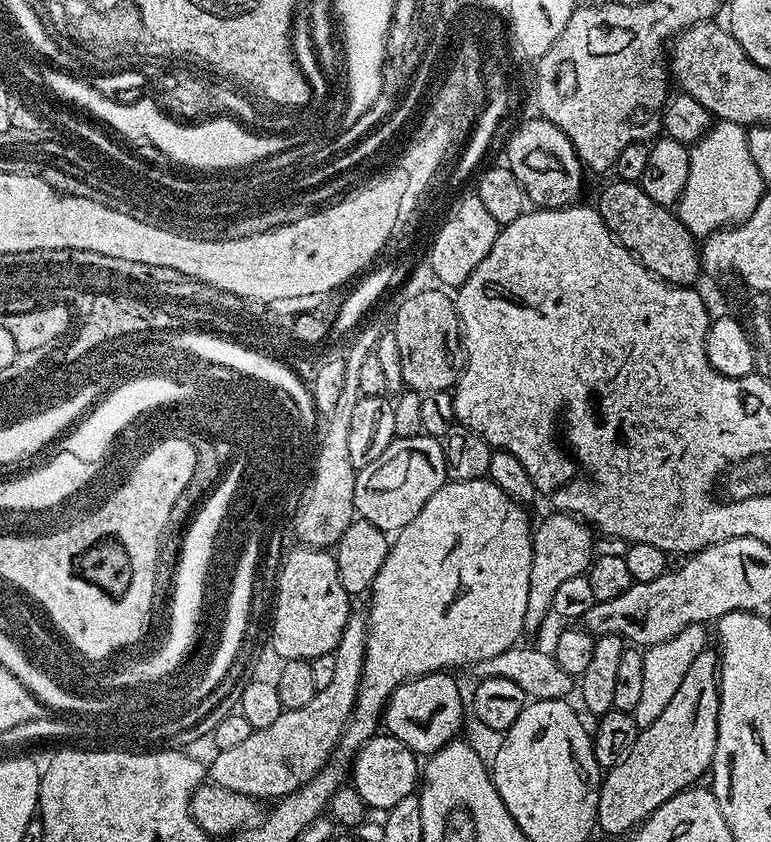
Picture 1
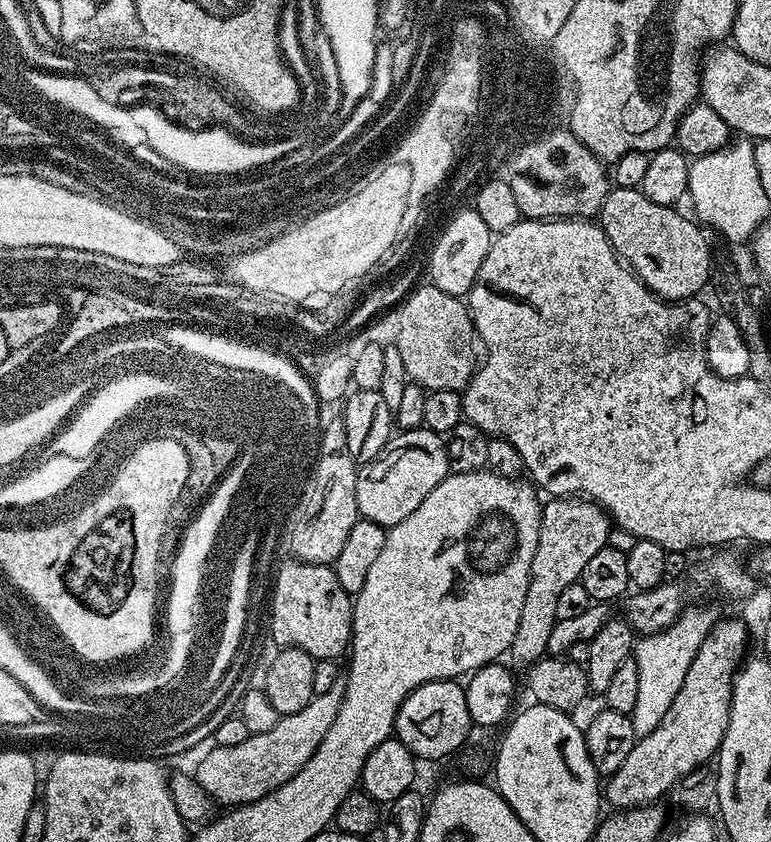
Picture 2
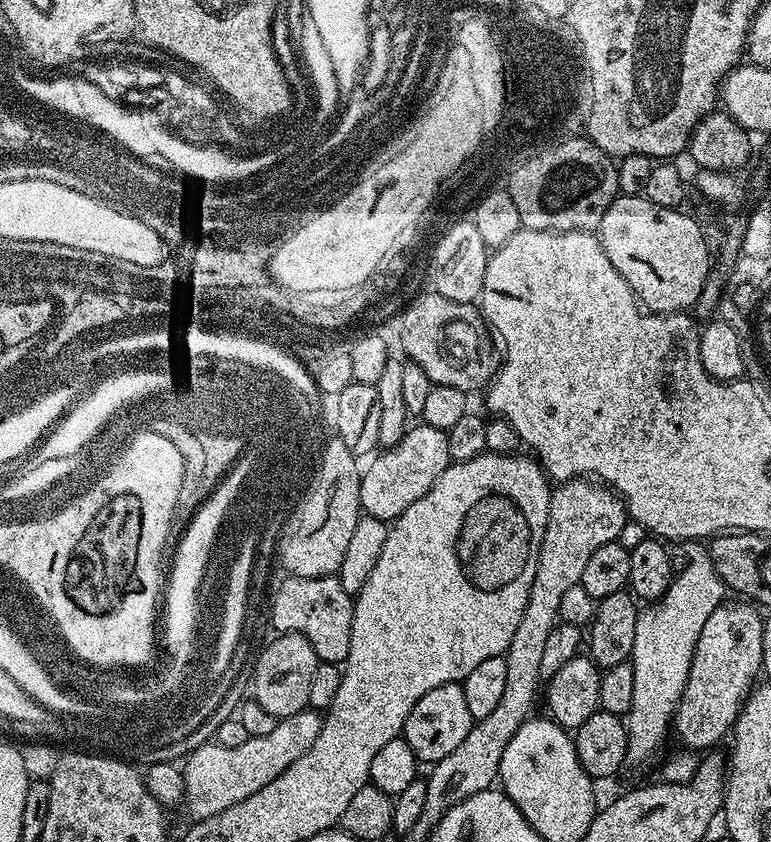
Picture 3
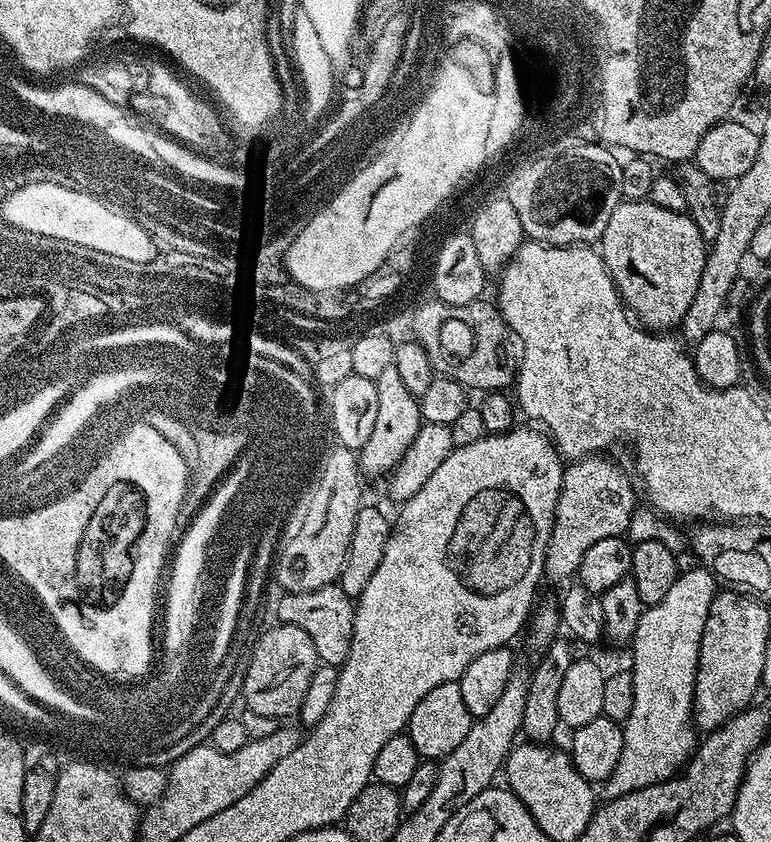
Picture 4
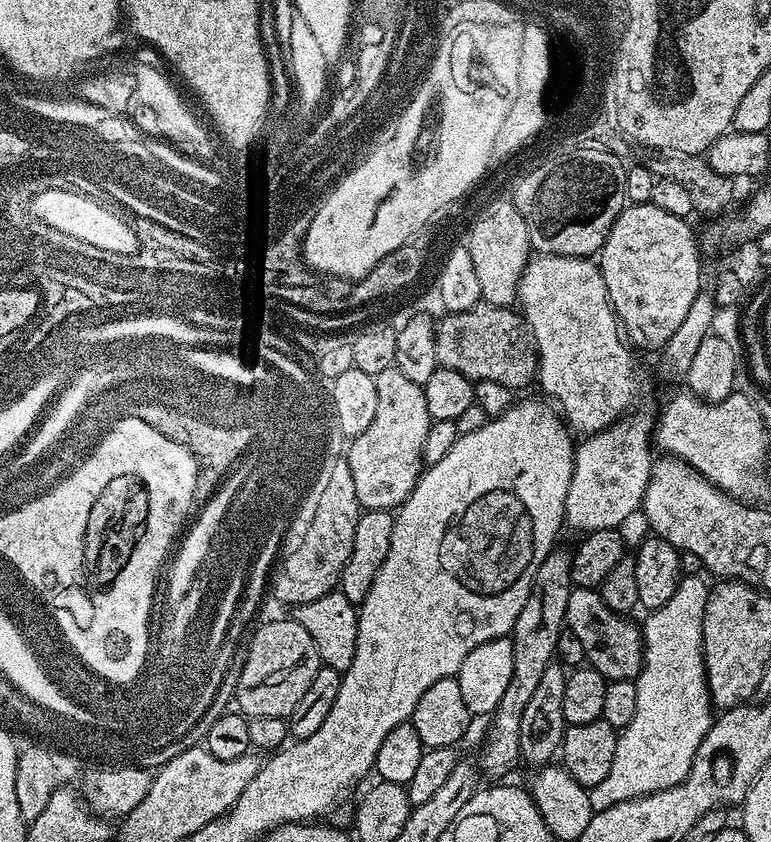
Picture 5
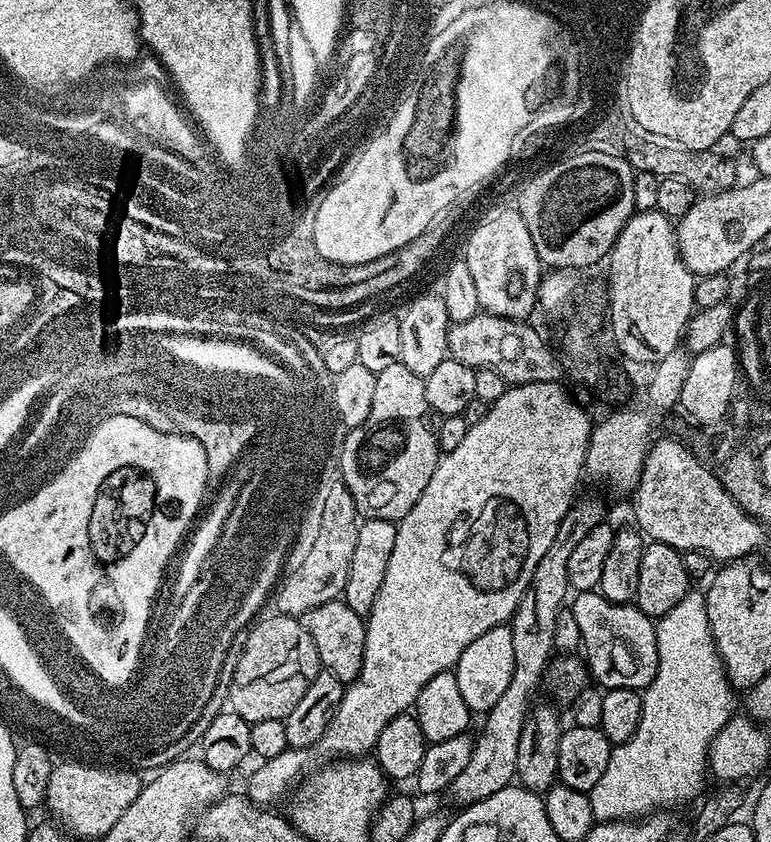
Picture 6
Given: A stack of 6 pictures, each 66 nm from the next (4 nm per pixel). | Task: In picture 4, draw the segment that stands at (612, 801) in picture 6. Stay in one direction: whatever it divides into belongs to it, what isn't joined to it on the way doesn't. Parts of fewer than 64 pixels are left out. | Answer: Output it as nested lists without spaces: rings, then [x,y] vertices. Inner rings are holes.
[[[699,566],[689,573],[677,575],[666,598],[662,598],[662,602],[657,604],[647,605],[638,618],[638,630],[634,630],[630,645],[633,656],[630,668],[634,678],[634,710],[630,710],[630,718],[623,725],[622,758],[618,758],[614,774],[610,774],[610,778],[603,785],[605,797],[630,794],[634,790],[642,790],[651,784],[662,784],[665,780],[672,779],[687,765],[697,747],[698,732],[692,719],[694,682],[698,670],[702,630],[706,626],[710,602],[714,602],[717,591],[716,577],[707,568]]]

